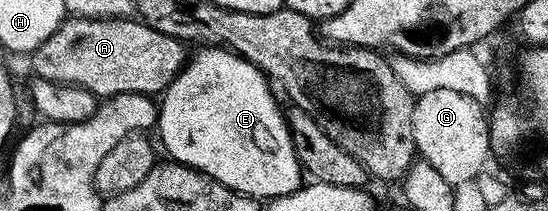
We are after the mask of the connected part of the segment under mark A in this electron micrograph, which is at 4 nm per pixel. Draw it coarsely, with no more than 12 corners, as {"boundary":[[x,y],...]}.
{"boundary":[[69,16],[30,60],[100,99],[160,95],[190,56],[139,19]]}

